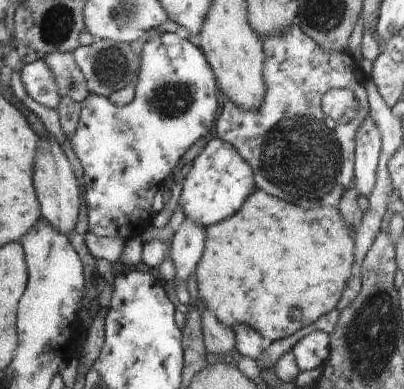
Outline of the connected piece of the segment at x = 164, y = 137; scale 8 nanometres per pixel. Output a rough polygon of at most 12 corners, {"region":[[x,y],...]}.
{"region":[[156,32],[132,102],[88,95],[88,232],[133,239],[218,110],[203,49]]}

